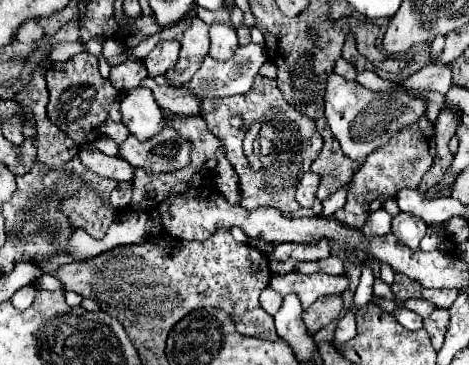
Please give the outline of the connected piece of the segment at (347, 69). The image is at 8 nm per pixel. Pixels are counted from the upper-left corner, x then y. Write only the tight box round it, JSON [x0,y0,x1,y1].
[335,59,357,81]

